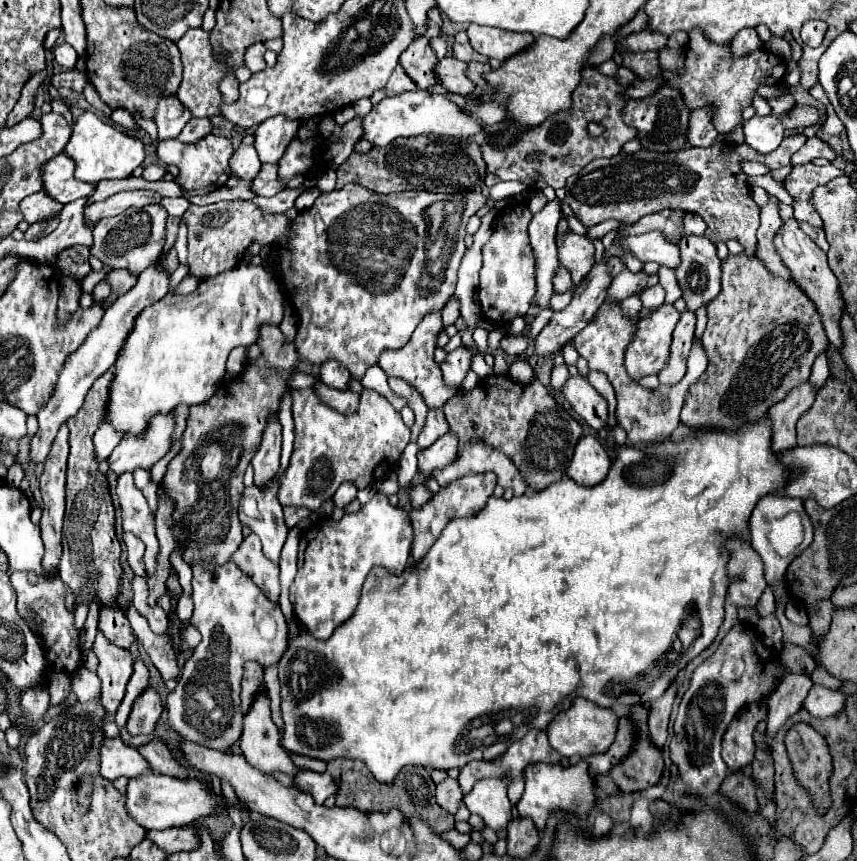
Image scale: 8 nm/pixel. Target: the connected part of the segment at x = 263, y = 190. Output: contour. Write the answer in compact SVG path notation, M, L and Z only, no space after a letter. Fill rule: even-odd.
M264 164L262 166L258 176L252 180L252 192L256 196L274 196L282 190L282 184L278 182L276 170L278 170L276 164Z

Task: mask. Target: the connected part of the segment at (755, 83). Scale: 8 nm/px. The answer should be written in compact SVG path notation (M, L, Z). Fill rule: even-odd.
M692 32L690 42L686 46L686 72L678 80L678 88L682 90L686 104L694 108L702 108L706 104L716 108L714 126L722 134L732 132L736 126L742 126L742 108L752 104L756 90L764 84L780 84L786 76L786 62L784 58L768 52L756 50L744 58L732 58L728 46L718 46L706 40L702 34Z

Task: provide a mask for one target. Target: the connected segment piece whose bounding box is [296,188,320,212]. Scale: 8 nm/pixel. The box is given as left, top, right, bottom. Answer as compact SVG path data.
M312 188L310 192L300 194L300 196L296 198L296 210L298 210L298 212L306 210L308 206L312 206L312 204L314 204L314 200L316 200L318 196L320 196L320 190L318 190L318 188Z

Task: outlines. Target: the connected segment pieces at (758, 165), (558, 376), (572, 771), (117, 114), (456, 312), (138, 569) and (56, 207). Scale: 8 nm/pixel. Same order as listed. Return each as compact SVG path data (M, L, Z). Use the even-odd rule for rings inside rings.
M742 162L744 174L770 174L772 170L768 166L762 166L762 162Z
M558 364L558 366L552 366L552 388L556 392L562 392L564 390L564 384L566 380L570 378L570 372L568 372L568 366L566 364Z
M580 762L578 766L568 766L562 768L558 764L530 764L524 770L524 778L526 778L526 790L520 798L520 802L516 804L520 816L528 816L534 820L536 828L542 830L548 818L550 810L562 808L568 812L574 812L576 816L588 816L588 812L592 810L596 796L594 796L594 780L588 774L588 766L584 762Z
M114 110L112 112L112 122L118 124L118 126L124 126L128 130L138 130L138 124L134 122L134 118L128 110Z
M452 296L450 298L450 302L444 306L444 310L442 310L442 320L444 320L444 326L450 326L450 324L454 324L456 320L458 320L458 316L460 316L460 302Z
M124 532L124 544L126 544L126 548L128 548L128 562L130 562L132 570L134 570L134 574L144 576L144 574L146 574L146 570L144 570L144 560L142 560L144 550L146 550L144 542L140 542L140 538L136 538L134 534Z
M40 190L36 194L26 196L20 202L20 210L24 214L24 220L28 224L34 224L34 222L46 220L50 216L56 216L62 210L62 204L56 202L56 200L52 200L48 194L44 194L44 190Z

